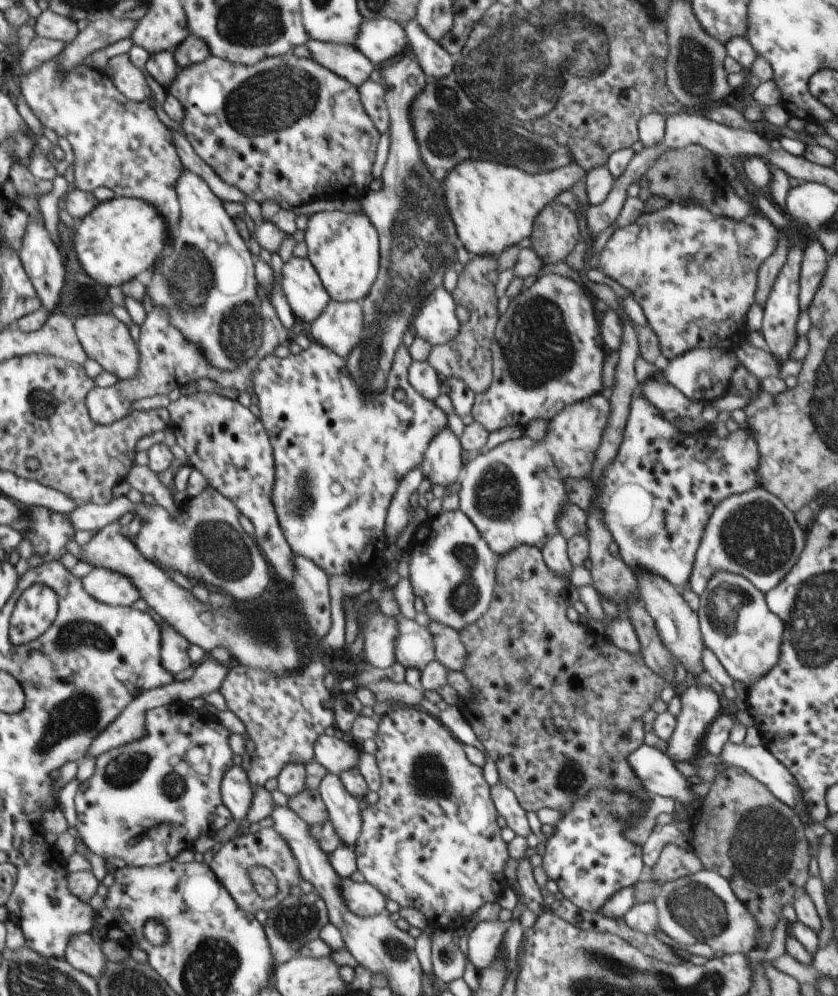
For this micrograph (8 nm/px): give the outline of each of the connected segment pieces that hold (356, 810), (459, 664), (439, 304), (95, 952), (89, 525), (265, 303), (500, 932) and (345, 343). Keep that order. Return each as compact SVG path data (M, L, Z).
M327 772L317 789L343 845L355 845L362 824L359 802L346 790L339 775L334 773Z
M431 620L429 631L435 642L435 658L450 671L462 672L468 656L457 630Z
M434 289L413 319L412 332L434 346L450 343L461 328L456 306L446 289Z
M89 933L75 935L71 938L65 959L76 970L89 974L96 980L103 975L107 963L101 944L96 942Z
M117 496L108 505L88 503L77 506L69 512L68 518L73 527L79 531L97 533L111 522L118 521L126 512L133 512L137 505L126 496Z
M258 286L257 291L261 298L261 317L263 320L263 343L255 360L256 363L259 363L264 357L274 355L274 350L278 346L289 345L292 334L278 318L272 303L264 295L264 290Z
M511 920L484 921L478 923L469 933L467 958L480 972L494 963L494 959L499 954L504 933L511 924Z
M330 301L324 312L310 323L310 334L320 344L347 358L350 351L362 340L363 308L359 301Z

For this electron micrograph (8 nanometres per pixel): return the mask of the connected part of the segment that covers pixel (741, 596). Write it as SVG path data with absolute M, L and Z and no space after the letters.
M719 571L714 577L710 577L699 600L697 613L704 644L714 652L734 680L751 685L778 664L785 629L783 620L768 608L765 593L758 590L747 578L728 571Z

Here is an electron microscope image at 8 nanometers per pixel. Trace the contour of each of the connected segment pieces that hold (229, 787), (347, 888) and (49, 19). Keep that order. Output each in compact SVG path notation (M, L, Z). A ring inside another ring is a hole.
M239 766L230 767L222 779L221 797L225 805L231 810L233 818L237 823L242 822L250 806L252 806L252 795L250 779L247 772Z
M350 877L341 879L342 892L351 911L361 917L371 917L387 912L385 908L388 898L382 894L382 891L366 881L357 883L352 881Z
M50 9L42 11L33 26L36 37L73 41L78 33L76 23L68 17L54 13Z

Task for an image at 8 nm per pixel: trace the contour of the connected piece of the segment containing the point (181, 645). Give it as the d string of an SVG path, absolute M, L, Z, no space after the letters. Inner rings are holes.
M163 621L163 626L162 666L173 675L182 673L192 664L188 656L190 641L169 622Z

